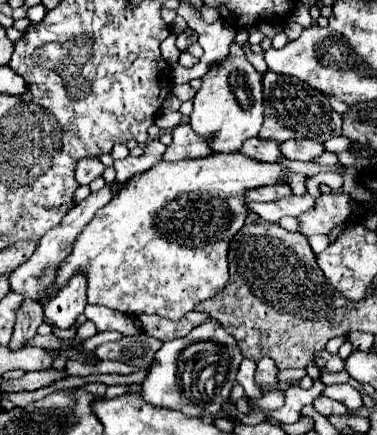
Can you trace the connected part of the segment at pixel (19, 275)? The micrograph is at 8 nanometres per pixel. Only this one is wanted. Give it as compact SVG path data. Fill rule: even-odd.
M107 182L101 190L91 192L83 202L79 202L77 206L73 206L73 208L67 212L67 216L61 220L59 226L51 228L51 232L47 232L47 234L41 238L41 242L37 244L37 250L33 252L33 256L31 256L25 264L21 264L21 266L11 274L9 282L11 282L11 290L13 290L13 292L19 292L19 294L23 294L25 298L33 298L33 300L45 294L45 290L49 288L49 284L55 280L55 270L57 270L59 260L63 260L63 256L67 256L67 252L71 252L73 240L75 240L75 238L79 236L79 232L89 224L89 220L95 216L95 212L97 212L99 208L103 208L103 206L113 198L113 192L111 192L113 186L115 186L115 182Z

